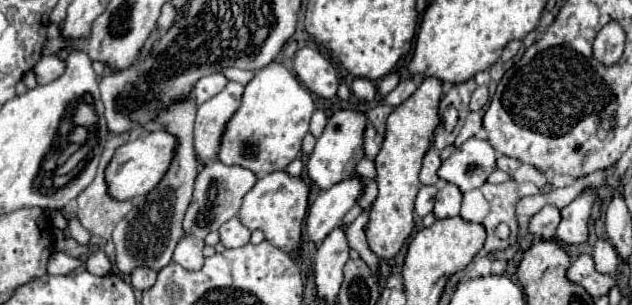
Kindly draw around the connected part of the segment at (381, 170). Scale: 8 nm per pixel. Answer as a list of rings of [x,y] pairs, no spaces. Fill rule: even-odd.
[[[429,76],[411,94],[411,98],[395,106],[387,118],[385,142],[375,158],[379,196],[373,202],[367,224],[369,246],[379,258],[395,256],[415,228],[413,204],[419,192],[419,170],[423,156],[427,154],[427,148],[431,148],[433,144],[433,132],[441,124],[439,116],[441,96],[443,96],[443,82],[435,76]]]

